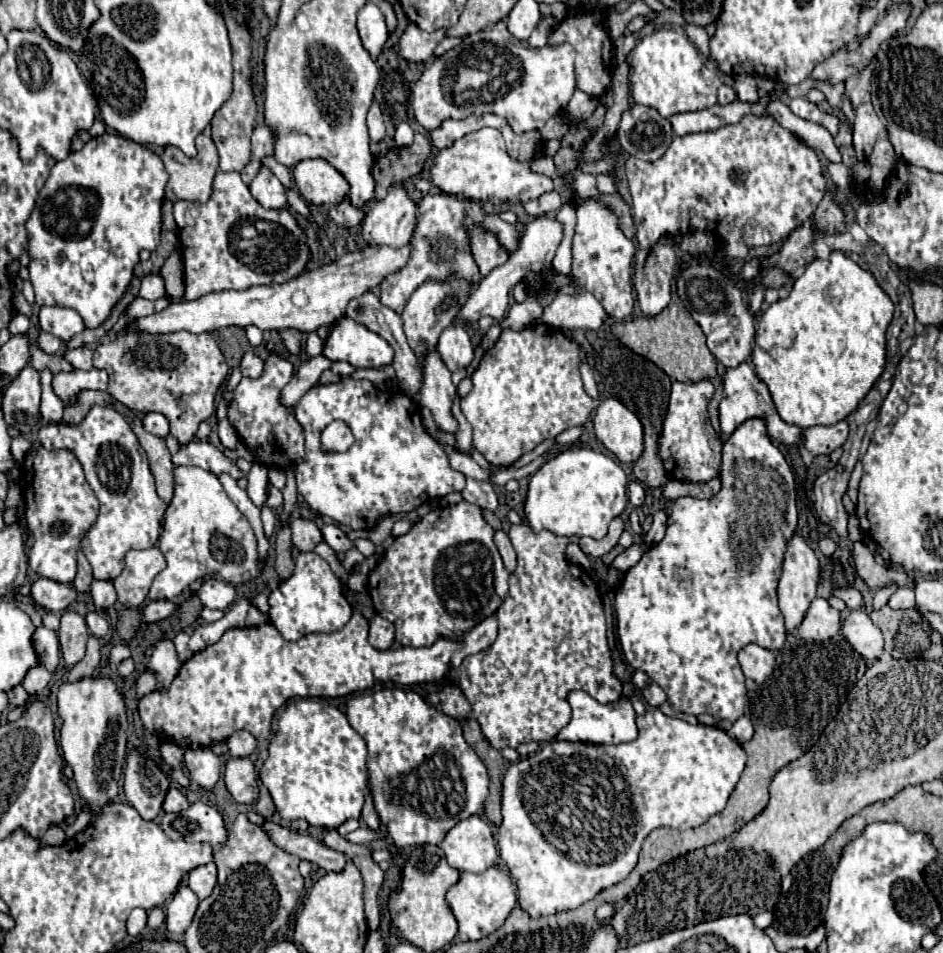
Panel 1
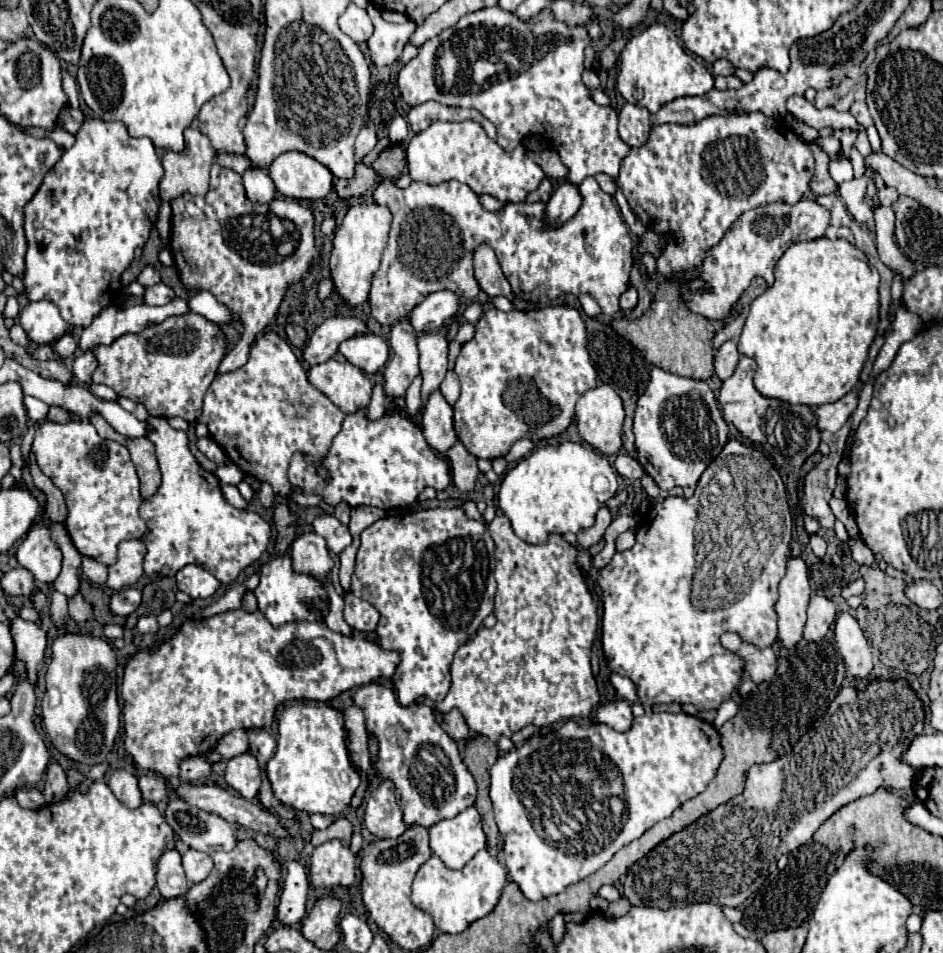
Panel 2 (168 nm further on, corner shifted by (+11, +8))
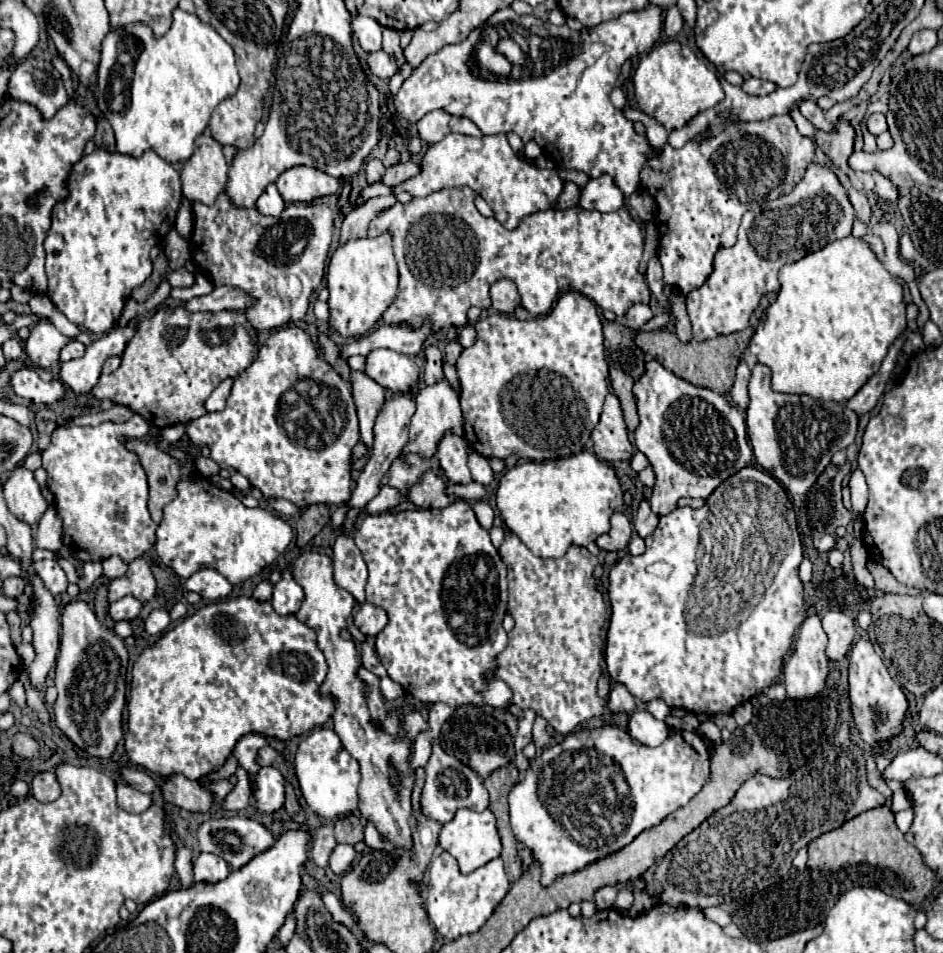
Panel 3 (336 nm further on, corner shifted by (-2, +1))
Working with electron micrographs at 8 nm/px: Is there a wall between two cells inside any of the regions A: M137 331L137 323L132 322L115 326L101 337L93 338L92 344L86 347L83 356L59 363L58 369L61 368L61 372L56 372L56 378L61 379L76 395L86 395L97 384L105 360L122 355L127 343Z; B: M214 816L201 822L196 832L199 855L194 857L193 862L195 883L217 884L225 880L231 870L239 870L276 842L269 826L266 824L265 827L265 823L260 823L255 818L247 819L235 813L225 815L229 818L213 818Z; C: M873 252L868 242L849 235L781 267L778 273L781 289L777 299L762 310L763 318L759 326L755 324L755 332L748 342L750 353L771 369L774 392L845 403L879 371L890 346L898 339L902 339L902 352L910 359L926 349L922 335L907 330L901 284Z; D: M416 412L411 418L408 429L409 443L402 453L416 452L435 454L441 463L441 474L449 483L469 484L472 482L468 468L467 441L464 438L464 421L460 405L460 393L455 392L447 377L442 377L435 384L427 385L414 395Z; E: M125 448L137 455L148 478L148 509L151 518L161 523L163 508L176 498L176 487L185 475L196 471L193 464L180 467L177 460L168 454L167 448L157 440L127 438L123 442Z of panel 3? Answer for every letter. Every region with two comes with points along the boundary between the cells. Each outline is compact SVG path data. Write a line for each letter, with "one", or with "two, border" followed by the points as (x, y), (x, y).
A: one
B: two, border (199, 853), (210, 852), (219, 855), (227, 862), (231, 869)
C: one
D: two, border (463, 435), (448, 431), (438, 441), (436, 453)
E: one

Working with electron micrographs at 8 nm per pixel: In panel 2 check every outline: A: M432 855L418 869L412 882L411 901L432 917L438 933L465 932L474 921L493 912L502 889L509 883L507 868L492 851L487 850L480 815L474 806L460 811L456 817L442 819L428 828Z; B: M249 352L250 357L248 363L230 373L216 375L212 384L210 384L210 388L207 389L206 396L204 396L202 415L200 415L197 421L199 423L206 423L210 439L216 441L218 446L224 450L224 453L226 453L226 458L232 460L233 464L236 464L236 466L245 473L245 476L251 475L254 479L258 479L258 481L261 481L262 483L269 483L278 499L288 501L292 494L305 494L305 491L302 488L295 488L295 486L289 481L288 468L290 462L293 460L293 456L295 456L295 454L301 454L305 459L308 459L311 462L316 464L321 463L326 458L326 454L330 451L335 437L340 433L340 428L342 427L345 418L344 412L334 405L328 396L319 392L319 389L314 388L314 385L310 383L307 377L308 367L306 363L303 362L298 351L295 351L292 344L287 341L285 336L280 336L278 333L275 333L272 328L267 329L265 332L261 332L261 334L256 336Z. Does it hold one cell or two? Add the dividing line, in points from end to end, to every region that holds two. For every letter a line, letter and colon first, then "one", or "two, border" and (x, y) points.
A: two, border (486, 849), (478, 850), (460, 868), (456, 869), (448, 867), (435, 854), (432, 854)
B: one

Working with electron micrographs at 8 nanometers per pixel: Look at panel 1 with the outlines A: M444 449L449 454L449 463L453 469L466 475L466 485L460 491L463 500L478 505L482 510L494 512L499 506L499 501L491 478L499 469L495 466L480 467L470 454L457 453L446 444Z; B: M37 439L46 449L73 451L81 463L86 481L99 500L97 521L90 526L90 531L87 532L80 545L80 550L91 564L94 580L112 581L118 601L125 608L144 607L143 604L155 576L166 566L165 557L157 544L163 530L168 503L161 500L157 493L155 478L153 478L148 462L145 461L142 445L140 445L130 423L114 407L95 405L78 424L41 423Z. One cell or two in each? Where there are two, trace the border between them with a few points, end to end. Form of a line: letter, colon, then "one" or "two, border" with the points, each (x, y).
A: two, border (466, 476), (472, 476), (478, 480), (490, 480)
B: two, border (156, 545), (129, 550), (123, 557), (124, 566), (120, 573), (111, 580)

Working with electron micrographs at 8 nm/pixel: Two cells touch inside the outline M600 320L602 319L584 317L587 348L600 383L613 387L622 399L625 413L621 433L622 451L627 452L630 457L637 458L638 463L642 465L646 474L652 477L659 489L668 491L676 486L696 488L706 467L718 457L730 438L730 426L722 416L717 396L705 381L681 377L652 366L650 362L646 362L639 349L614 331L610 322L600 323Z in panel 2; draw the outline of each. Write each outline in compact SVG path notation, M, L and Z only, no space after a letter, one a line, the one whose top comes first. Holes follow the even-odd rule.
M584 317L587 327L587 348L589 348L592 363L596 369L597 378L600 383L613 387L621 397L624 409L624 421L622 424L621 439L623 443L622 451L627 452L630 457L637 458L635 447L635 435L633 432L633 418L636 410L638 397L642 395L647 387L652 364L646 362L643 353L636 349L627 339L618 335L610 322L600 323L600 318Z
M655 366L650 368L647 387L638 397L633 432L638 463L663 491L676 486L696 488L706 467L718 457L730 438L730 426L708 383Z

